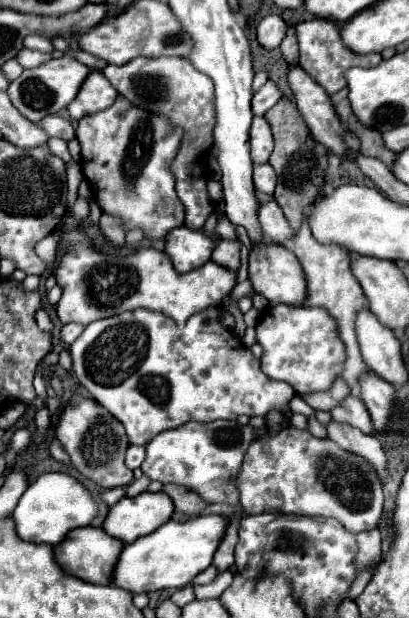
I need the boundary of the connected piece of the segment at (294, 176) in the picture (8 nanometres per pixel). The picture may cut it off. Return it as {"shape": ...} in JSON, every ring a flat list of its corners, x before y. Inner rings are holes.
{"shape":[[280,100,274,108,270,108,264,114,264,118,268,120,274,134,274,152,270,156,270,164,278,174,274,200,282,208,288,224,294,226,294,232,298,232,304,218,304,208,312,202,320,186,326,182,324,170,328,168,328,160,326,160,328,150,322,144,314,142,314,138,308,132,308,126,304,124,292,100]]}

